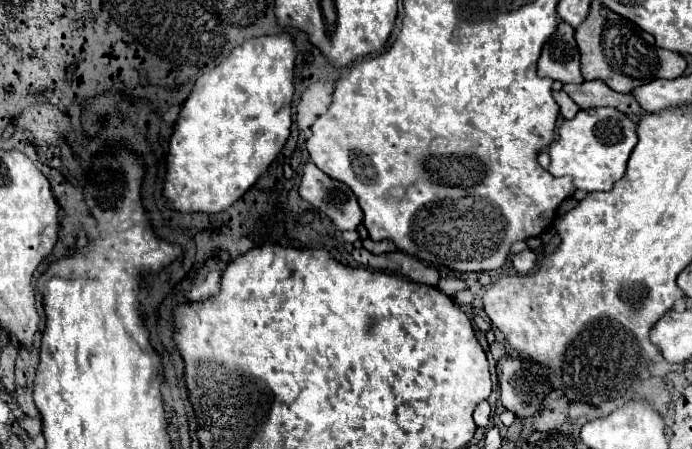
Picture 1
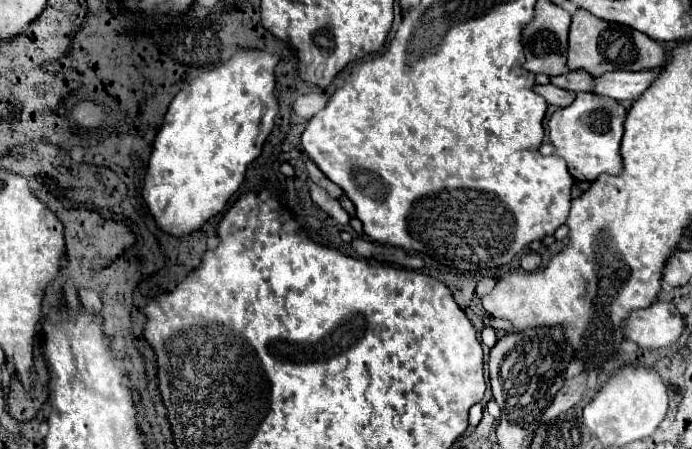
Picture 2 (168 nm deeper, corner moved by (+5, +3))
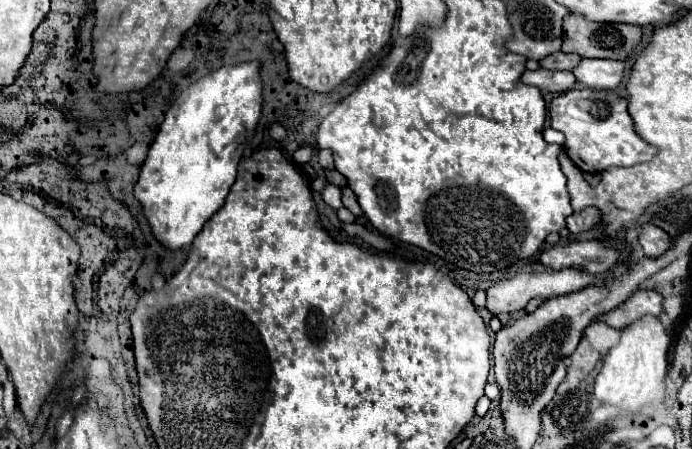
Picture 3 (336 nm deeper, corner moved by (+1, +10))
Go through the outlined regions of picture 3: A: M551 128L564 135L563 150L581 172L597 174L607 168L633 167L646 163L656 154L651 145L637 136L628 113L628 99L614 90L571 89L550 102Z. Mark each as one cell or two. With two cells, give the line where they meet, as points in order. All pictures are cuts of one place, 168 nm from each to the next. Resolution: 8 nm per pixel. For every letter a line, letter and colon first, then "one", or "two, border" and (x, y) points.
A: one

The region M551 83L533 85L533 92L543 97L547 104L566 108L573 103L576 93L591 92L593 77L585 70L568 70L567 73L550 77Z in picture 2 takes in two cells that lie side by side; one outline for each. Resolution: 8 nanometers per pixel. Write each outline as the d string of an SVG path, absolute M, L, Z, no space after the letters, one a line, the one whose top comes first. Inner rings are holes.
M568 70L567 73L550 77L554 86L569 90L572 93L591 92L593 86L593 77L585 70Z
M535 83L532 90L543 97L548 105L558 106L559 108L566 108L569 104L572 104L576 98L576 93L558 88L552 83L545 84L544 86Z

